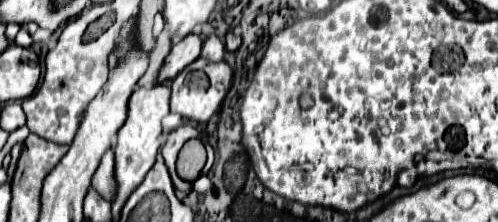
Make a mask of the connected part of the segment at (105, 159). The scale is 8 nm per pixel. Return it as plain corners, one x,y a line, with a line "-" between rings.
108,148
108,152
104,152
100,166
96,168
94,176
92,176
92,186
106,198
112,200
114,190
116,190
116,182
114,182
114,150

